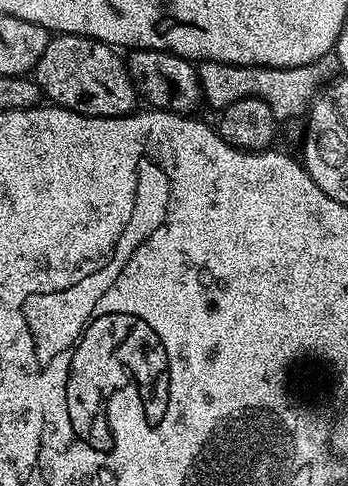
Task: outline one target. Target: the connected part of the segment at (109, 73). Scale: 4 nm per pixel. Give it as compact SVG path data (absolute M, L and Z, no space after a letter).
M59 33L51 36L44 55L36 62L32 70L32 79L42 89L43 98L59 109L71 109L73 113L83 113L86 117L126 117L135 112L140 98L126 72L123 58L117 57L115 50L103 41L93 41L90 37L81 37L79 33Z

